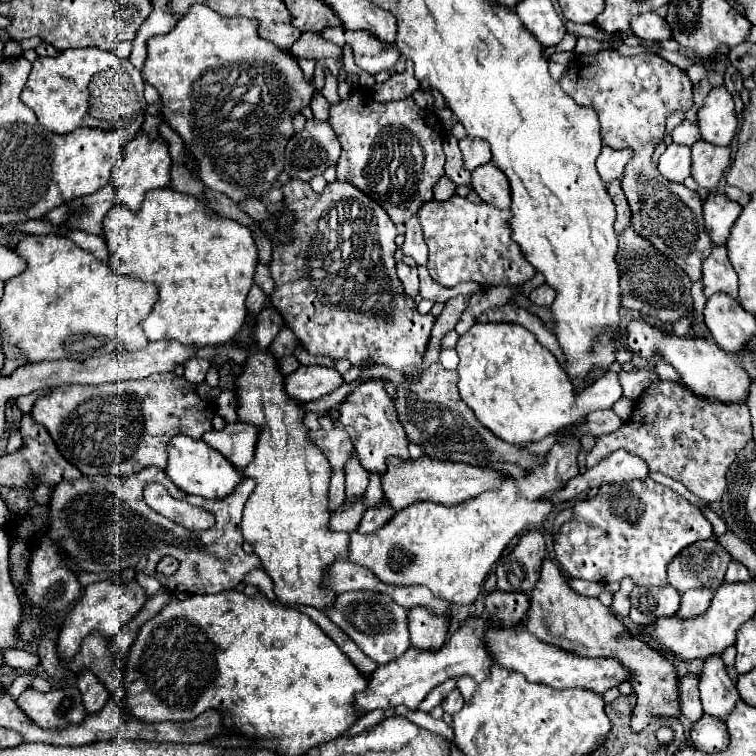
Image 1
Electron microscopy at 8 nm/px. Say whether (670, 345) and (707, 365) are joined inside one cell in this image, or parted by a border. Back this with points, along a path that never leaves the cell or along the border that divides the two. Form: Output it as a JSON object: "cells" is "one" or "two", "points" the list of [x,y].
{"cells":"one","points":[[690,365]]}

